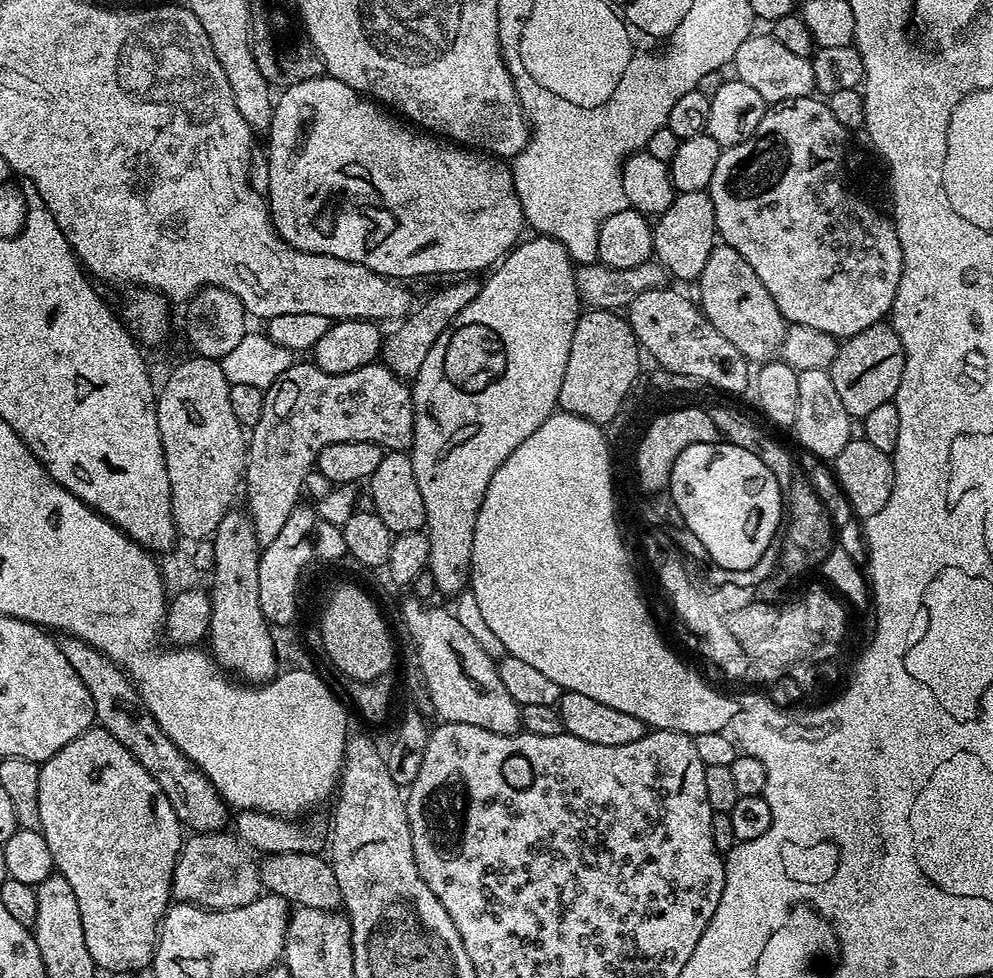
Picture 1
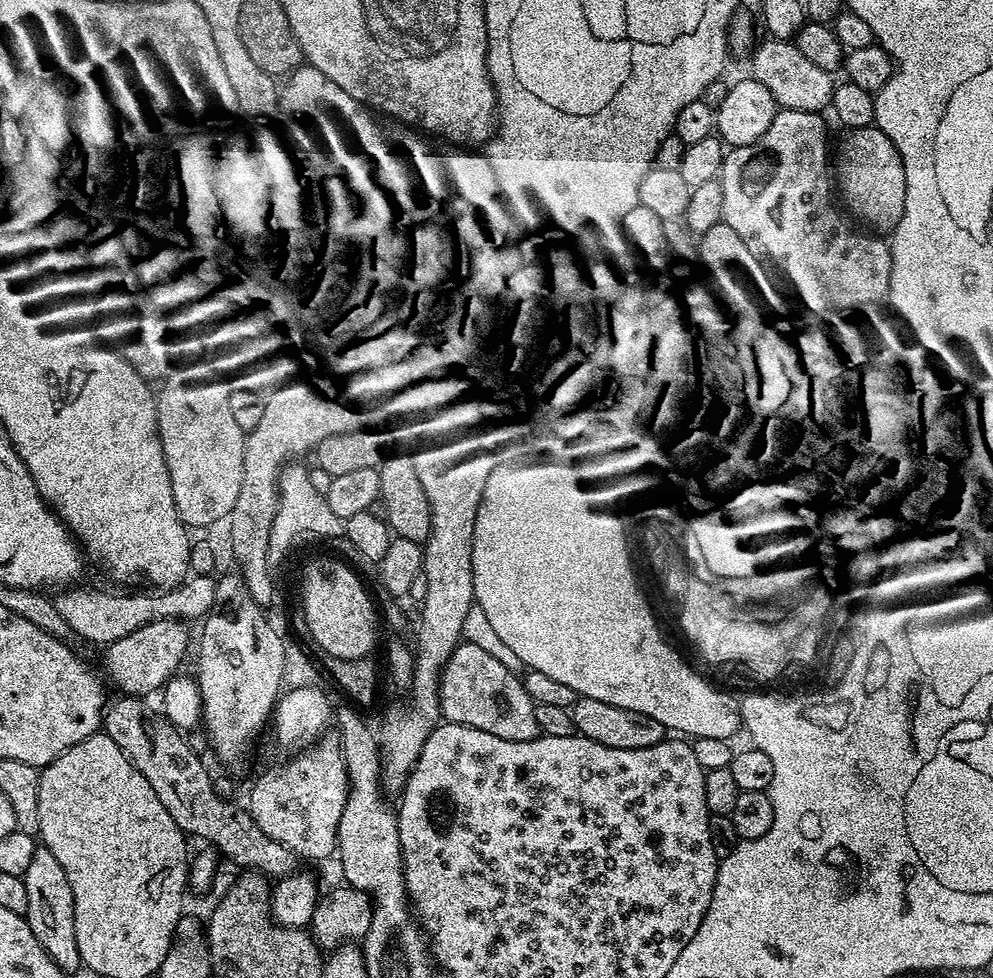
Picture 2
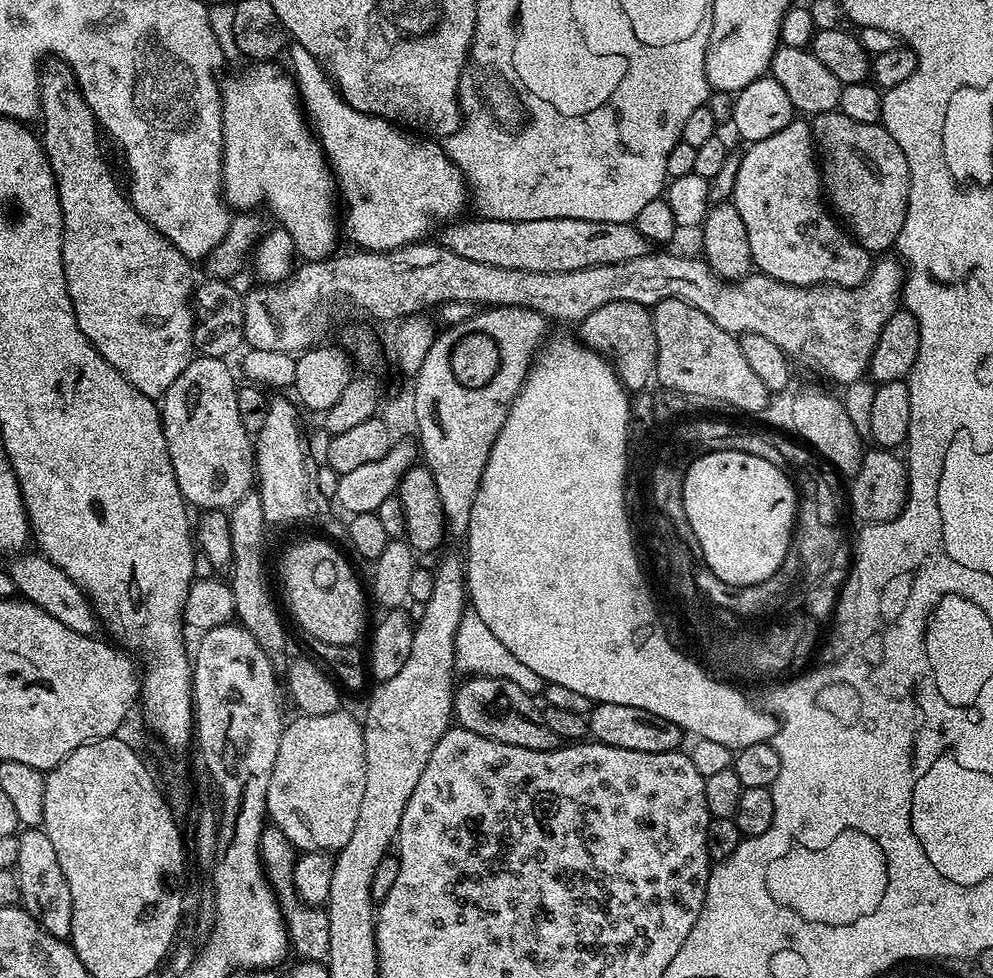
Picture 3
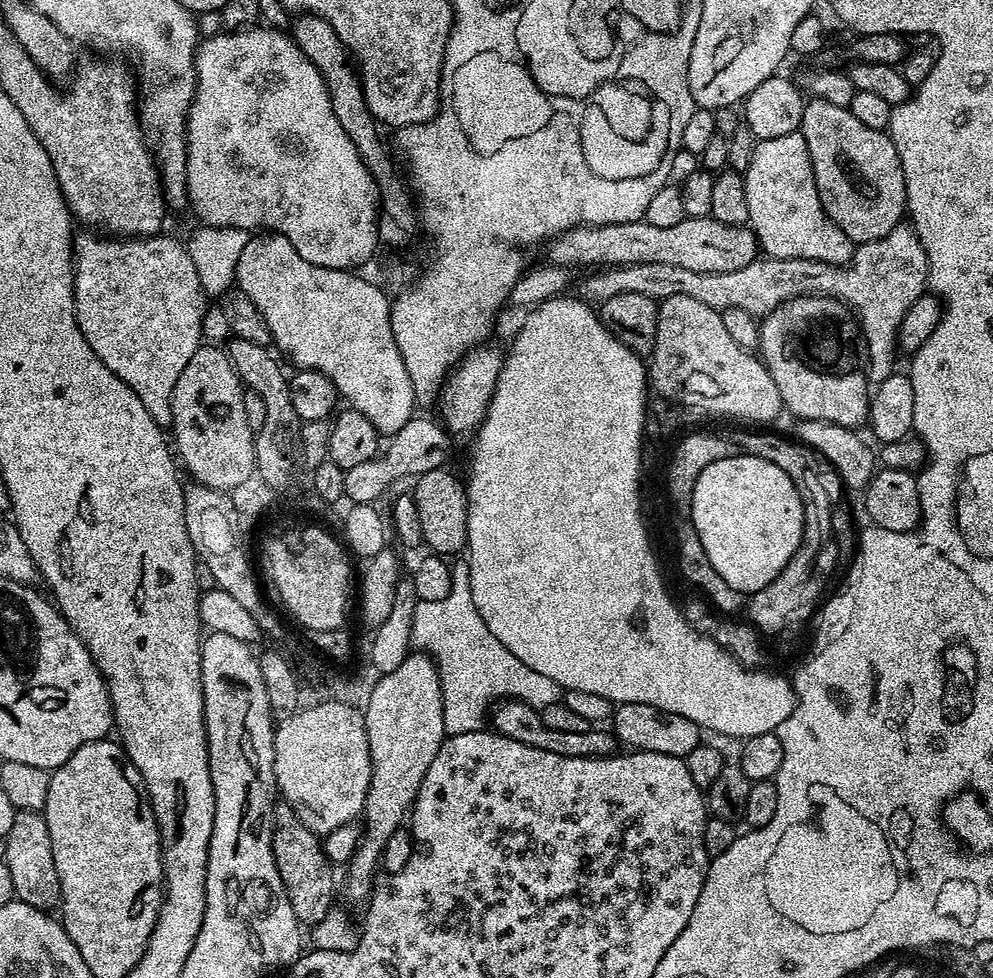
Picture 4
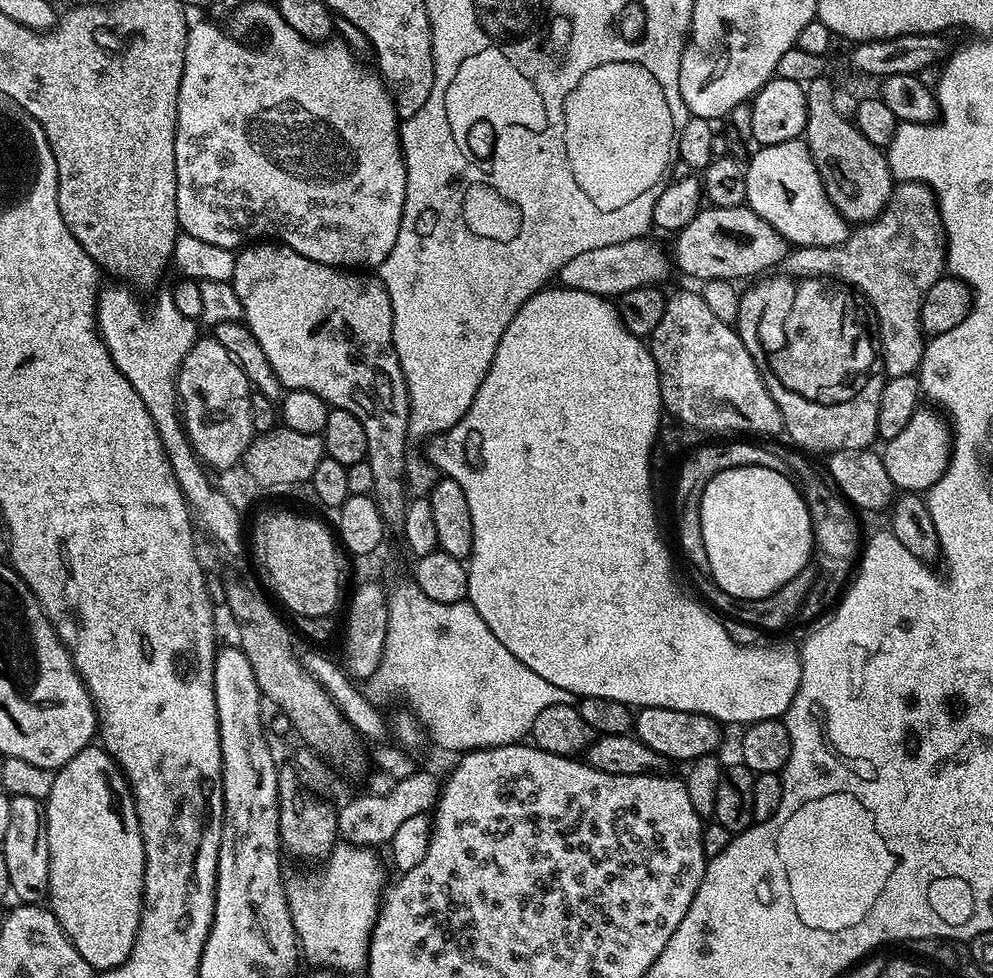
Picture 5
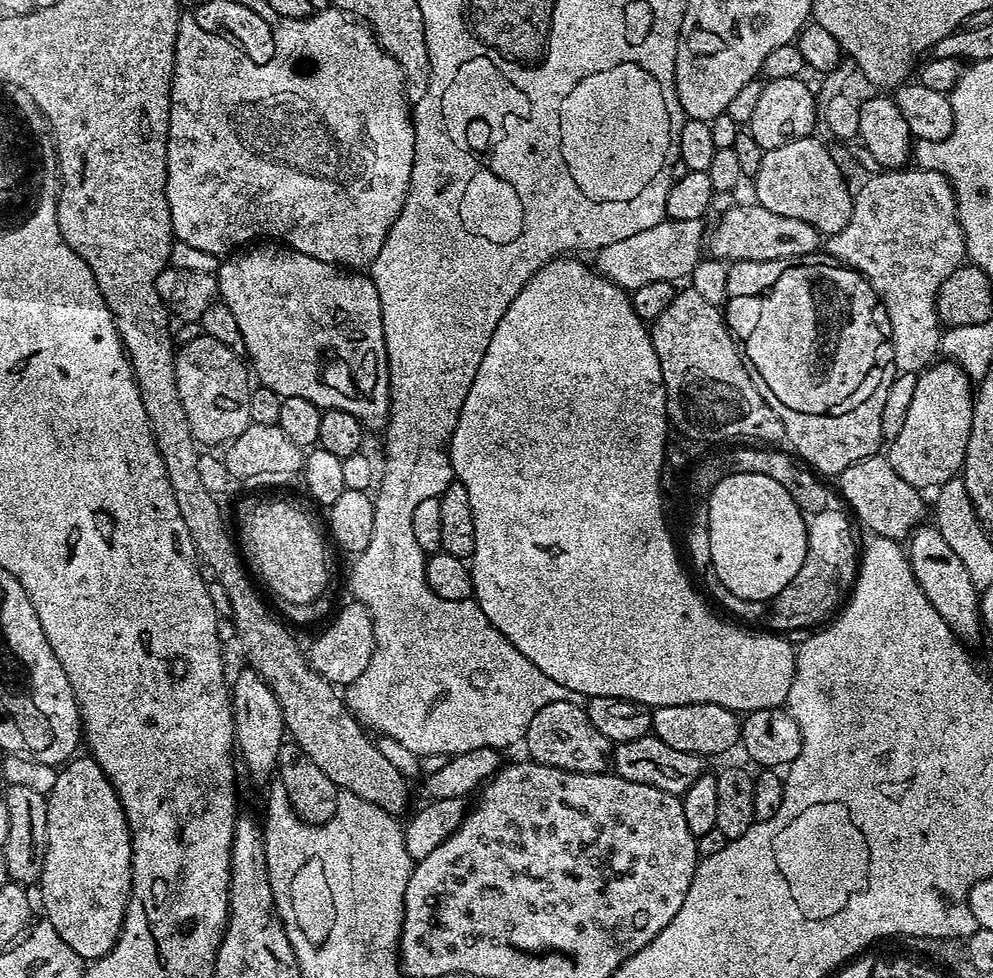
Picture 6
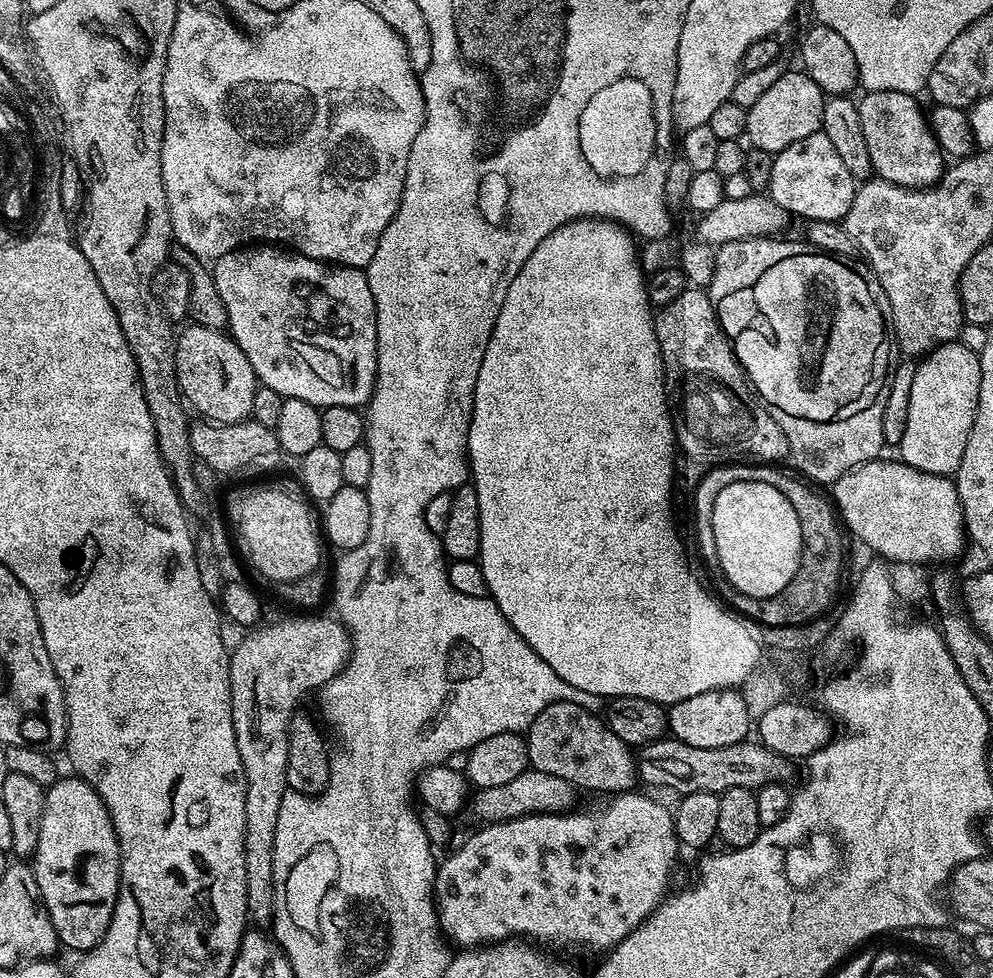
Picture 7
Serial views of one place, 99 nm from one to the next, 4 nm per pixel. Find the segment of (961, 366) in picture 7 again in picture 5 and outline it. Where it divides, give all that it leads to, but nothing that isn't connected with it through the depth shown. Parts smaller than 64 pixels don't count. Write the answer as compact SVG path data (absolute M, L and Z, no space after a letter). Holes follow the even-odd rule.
M918 410L896 438L885 443L881 460L895 489L912 494L927 492L940 480L949 465L952 434L945 421L930 412Z

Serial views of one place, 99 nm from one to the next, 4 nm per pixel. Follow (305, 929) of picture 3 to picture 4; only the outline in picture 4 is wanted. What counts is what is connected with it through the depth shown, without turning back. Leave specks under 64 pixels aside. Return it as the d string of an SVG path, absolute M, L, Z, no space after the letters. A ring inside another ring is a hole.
M281 803L276 809L276 827L272 830L272 849L274 850L274 862L278 866L278 874L282 878L282 886L290 898L290 906L294 906L294 914L301 925L315 926L326 918L326 914L333 911L332 899L338 896L338 884L332 881L333 865L329 864L328 857L324 854L324 845L321 837L304 826L294 814L289 804Z

